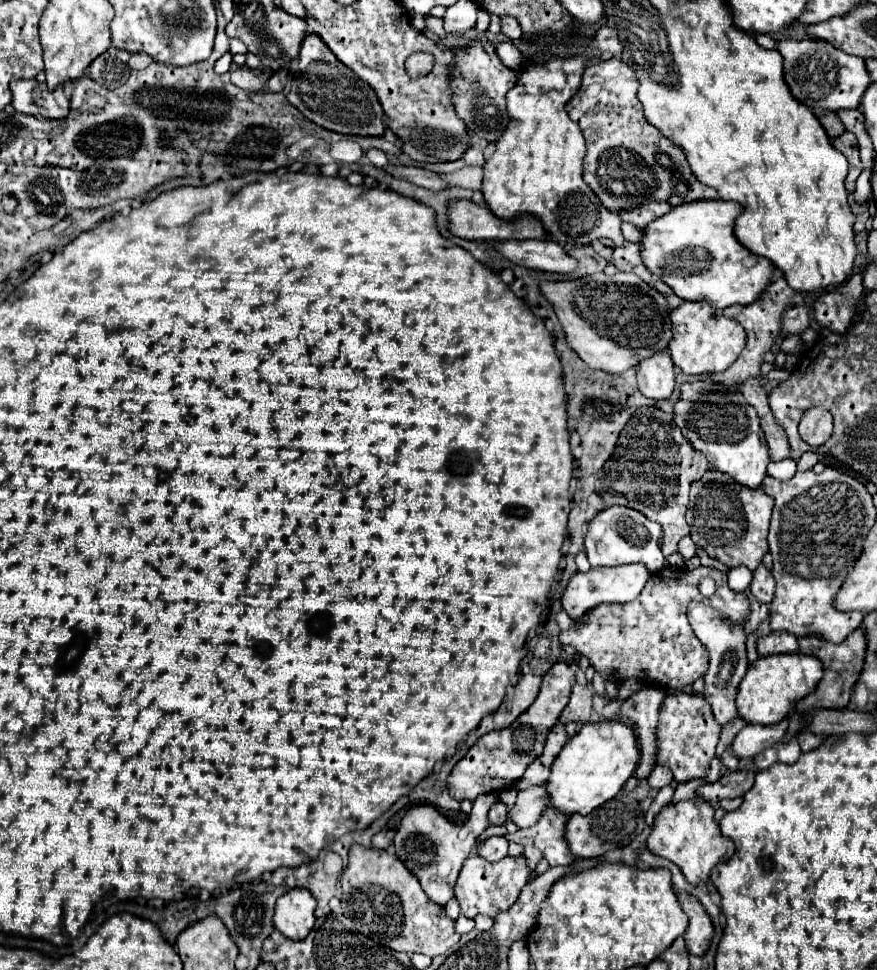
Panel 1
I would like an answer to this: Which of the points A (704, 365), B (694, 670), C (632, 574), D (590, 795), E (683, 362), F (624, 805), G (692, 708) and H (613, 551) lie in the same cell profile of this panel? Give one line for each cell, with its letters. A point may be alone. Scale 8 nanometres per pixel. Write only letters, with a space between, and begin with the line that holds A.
A E
B
C
D
F
G
H

